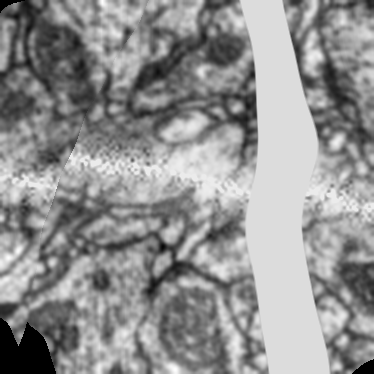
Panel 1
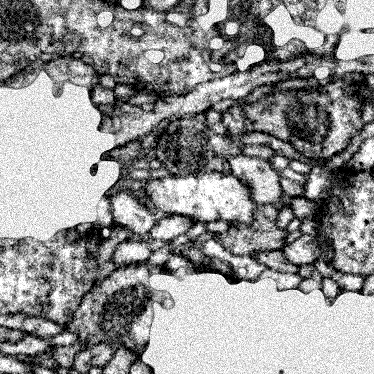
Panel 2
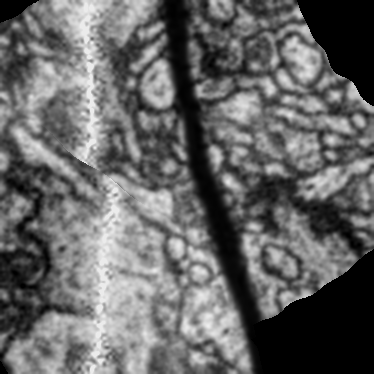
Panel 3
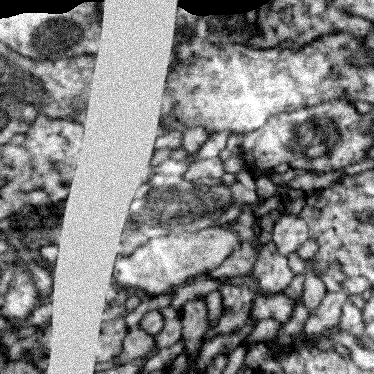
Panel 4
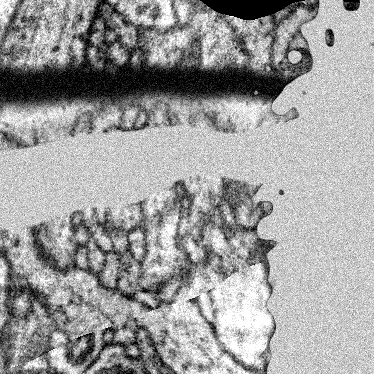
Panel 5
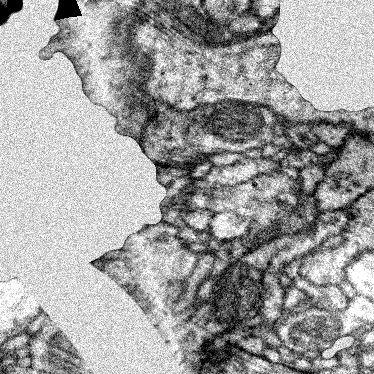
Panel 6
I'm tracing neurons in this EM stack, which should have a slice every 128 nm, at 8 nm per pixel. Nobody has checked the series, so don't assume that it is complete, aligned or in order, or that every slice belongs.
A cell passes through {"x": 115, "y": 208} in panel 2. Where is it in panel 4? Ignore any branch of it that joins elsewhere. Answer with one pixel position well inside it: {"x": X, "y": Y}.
{"x": 195, "y": 313}

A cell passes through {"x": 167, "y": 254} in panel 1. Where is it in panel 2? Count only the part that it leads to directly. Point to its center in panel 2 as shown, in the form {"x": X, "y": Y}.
{"x": 135, "y": 251}

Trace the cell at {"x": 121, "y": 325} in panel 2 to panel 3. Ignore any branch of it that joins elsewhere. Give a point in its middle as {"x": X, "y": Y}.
{"x": 277, "y": 138}

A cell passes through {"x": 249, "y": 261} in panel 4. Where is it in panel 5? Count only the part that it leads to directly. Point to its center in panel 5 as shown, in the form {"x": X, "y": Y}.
{"x": 207, "y": 184}

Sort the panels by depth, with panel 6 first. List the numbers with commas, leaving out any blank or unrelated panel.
6, 5, 4, 3, 2, 1

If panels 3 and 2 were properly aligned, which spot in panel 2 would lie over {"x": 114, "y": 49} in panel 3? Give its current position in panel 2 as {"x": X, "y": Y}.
{"x": 310, "y": 173}

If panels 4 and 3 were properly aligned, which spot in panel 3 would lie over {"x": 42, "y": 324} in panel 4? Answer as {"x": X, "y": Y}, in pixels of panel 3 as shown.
{"x": 287, "y": 233}

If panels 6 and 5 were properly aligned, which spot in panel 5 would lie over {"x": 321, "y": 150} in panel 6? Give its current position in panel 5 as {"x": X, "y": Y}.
{"x": 119, "y": 34}

